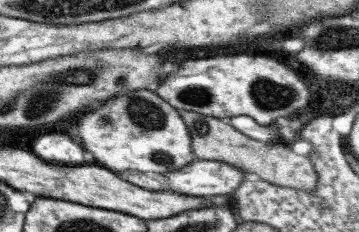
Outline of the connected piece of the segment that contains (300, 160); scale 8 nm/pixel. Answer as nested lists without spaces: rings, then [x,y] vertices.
[[[176,110],[190,134],[190,147],[194,160],[215,160],[231,164],[241,172],[257,174],[265,183],[294,190],[312,191],[317,175],[307,155],[295,154],[283,143],[263,143],[237,132],[227,120],[205,118],[189,110]]]

